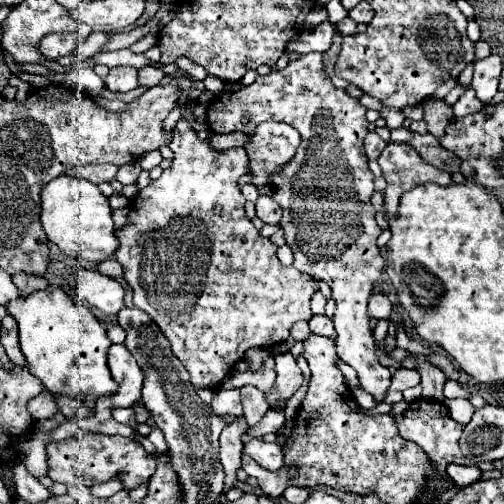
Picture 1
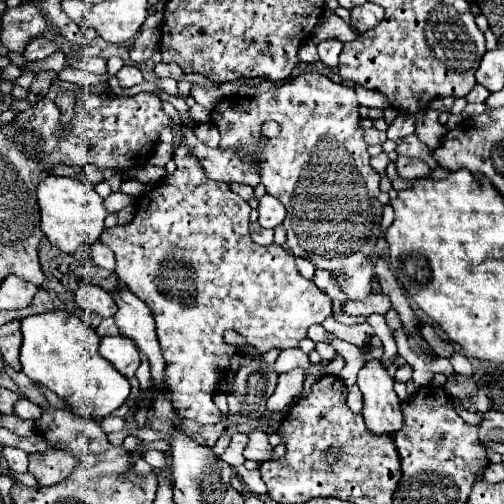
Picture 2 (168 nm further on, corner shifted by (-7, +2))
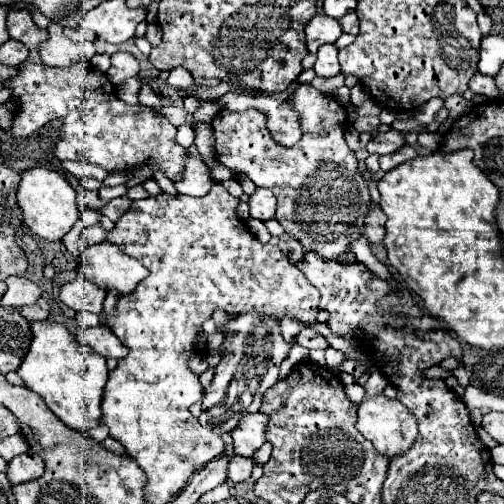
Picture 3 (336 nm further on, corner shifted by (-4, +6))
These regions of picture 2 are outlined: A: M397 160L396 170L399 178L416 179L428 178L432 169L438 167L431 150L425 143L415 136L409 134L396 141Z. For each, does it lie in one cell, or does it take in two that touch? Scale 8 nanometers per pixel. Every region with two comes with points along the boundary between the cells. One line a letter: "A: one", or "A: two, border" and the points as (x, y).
A: two, border (398, 155), (404, 154), (420, 158), (431, 169)

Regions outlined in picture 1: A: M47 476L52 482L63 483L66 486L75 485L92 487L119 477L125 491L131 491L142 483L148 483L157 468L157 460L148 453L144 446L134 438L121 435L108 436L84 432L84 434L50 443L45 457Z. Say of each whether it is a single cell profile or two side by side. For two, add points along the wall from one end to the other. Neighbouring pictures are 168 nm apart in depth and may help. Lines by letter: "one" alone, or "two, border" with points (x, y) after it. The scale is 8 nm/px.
A: one

